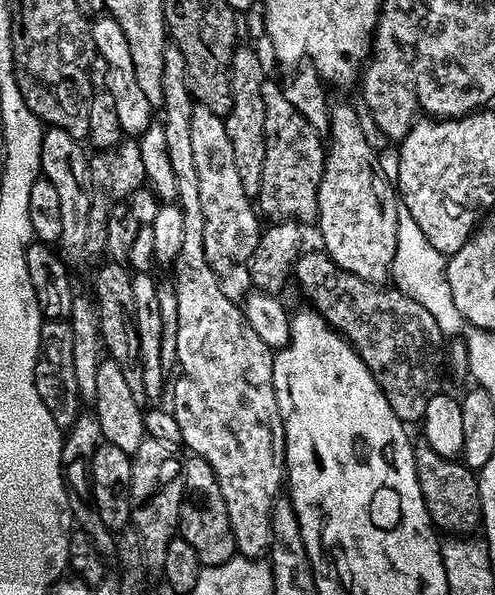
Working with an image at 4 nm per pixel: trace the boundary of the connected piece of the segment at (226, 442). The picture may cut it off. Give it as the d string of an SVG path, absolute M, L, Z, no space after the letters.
M172 42L166 43L165 53L163 54L163 123L165 125L165 133L167 134L167 154L171 158L171 167L175 173L175 184L177 186L176 205L180 208L183 214L183 242L179 246L179 254L173 260L171 265L171 281L174 286L175 294L178 295L178 314L179 314L179 332L178 332L178 356L177 365L181 377L177 381L172 381L171 396L173 392L173 407L171 413L175 418L175 422L179 424L181 431L181 444L184 447L189 447L188 450L192 455L203 458L207 462L207 466L211 466L211 470L215 474L215 478L219 482L219 490L223 494L223 502L227 502L227 518L231 522L231 534L235 534L235 546L237 547L236 555L245 556L248 560L256 560L264 557L269 551L269 543L271 542L271 510L273 503L277 500L279 493L283 488L283 481L286 479L285 475L285 423L281 420L279 414L279 402L275 398L275 386L273 385L273 358L275 355L274 349L267 346L267 342L263 342L263 338L259 338L259 334L255 334L255 330L251 330L251 326L247 322L244 311L239 307L238 301L227 298L220 289L220 278L216 276L215 270L207 262L207 256L204 254L203 246L203 202L199 202L199 174L195 167L195 157L193 156L191 143L191 114L194 106L193 95L189 93L189 79L187 78L187 66L183 62L183 50L179 50L179 46L175 46Z

